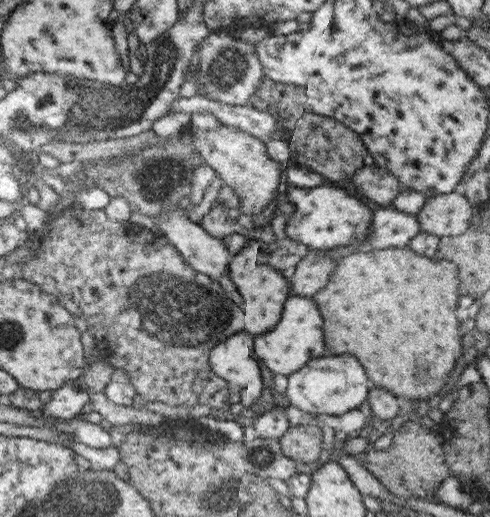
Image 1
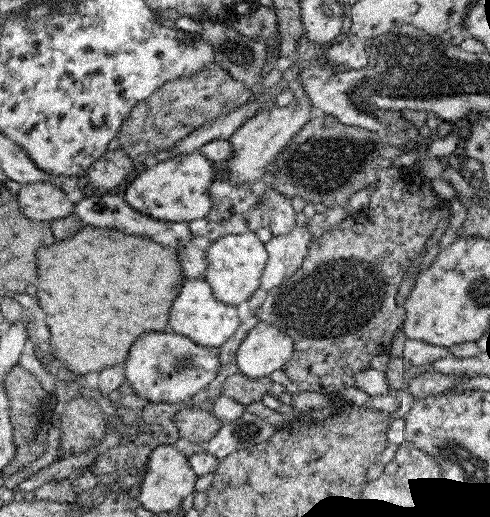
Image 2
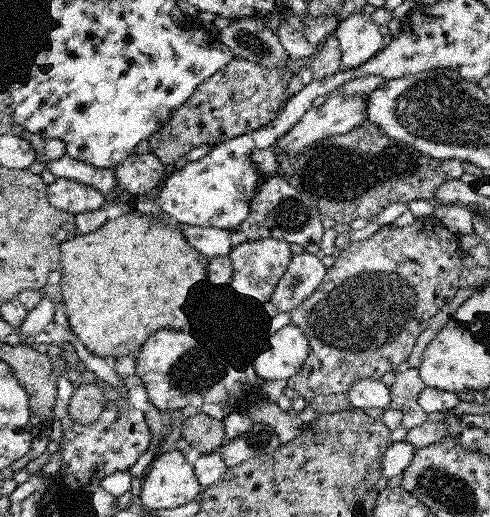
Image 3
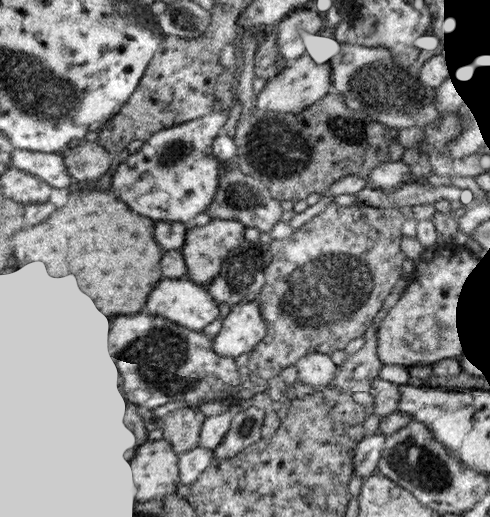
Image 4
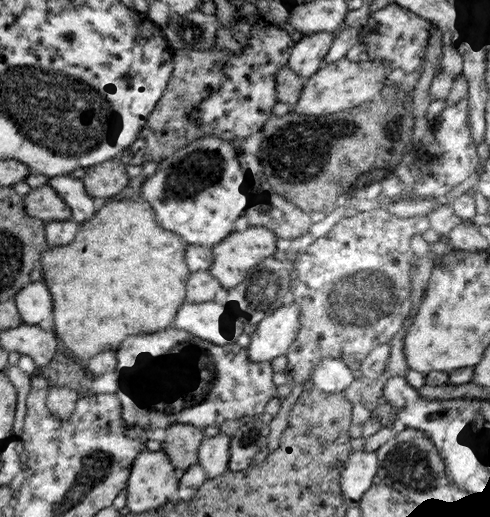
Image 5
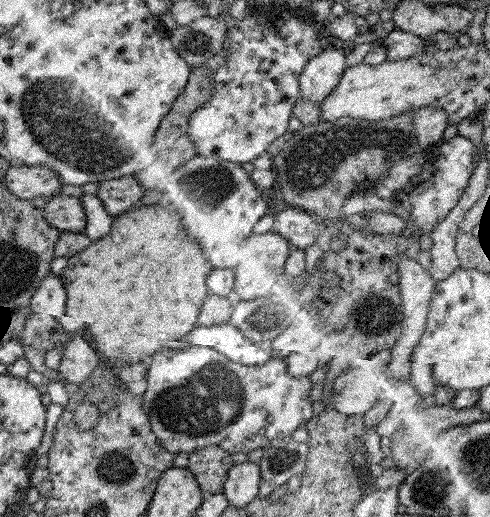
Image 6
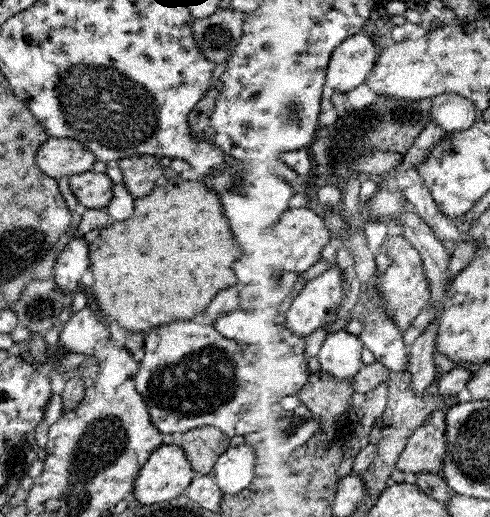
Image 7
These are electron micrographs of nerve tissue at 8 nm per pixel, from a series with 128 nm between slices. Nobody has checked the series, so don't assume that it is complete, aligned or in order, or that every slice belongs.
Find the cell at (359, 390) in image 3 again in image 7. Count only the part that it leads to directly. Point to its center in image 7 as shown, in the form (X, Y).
(342, 355)

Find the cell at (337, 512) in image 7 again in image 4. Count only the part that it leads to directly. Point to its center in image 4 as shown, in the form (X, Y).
(366, 458)

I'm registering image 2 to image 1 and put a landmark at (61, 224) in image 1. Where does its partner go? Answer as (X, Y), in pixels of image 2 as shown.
(421, 182)

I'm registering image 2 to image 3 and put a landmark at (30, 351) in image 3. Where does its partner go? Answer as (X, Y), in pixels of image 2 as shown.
(18, 360)

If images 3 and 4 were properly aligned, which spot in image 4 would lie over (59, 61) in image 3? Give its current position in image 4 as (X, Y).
(0, 53)

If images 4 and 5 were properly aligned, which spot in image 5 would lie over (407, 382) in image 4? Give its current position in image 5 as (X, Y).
(431, 391)

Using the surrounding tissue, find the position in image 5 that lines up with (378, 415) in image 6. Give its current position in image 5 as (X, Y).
(350, 390)

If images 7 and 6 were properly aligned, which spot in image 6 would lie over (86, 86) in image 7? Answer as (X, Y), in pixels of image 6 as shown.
(65, 109)

